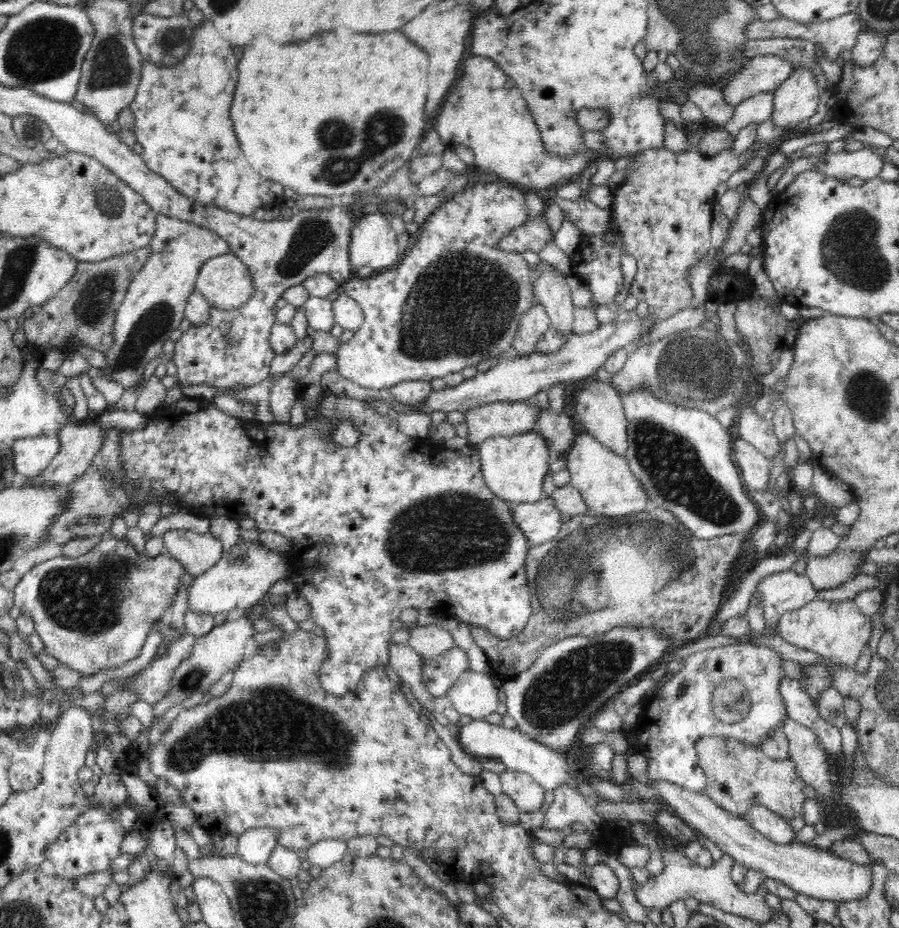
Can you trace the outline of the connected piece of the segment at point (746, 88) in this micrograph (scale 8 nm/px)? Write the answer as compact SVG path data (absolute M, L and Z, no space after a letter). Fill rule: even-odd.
M776 55L755 56L719 88L726 104L734 108L758 92L776 90L793 71L794 64Z

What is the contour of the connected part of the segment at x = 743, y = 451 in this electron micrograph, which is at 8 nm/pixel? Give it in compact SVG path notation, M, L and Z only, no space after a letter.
M736 439L732 444L733 459L747 490L763 490L770 482L771 460L749 442Z

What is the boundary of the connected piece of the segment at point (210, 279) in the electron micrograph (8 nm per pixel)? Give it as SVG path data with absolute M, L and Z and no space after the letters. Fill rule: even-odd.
M232 252L215 257L200 268L195 290L210 307L224 311L241 308L255 292L247 265Z

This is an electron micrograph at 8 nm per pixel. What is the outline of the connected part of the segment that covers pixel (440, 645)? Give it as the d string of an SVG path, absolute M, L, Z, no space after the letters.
M441 625L410 626L405 650L424 658L442 656L454 648L454 636Z

